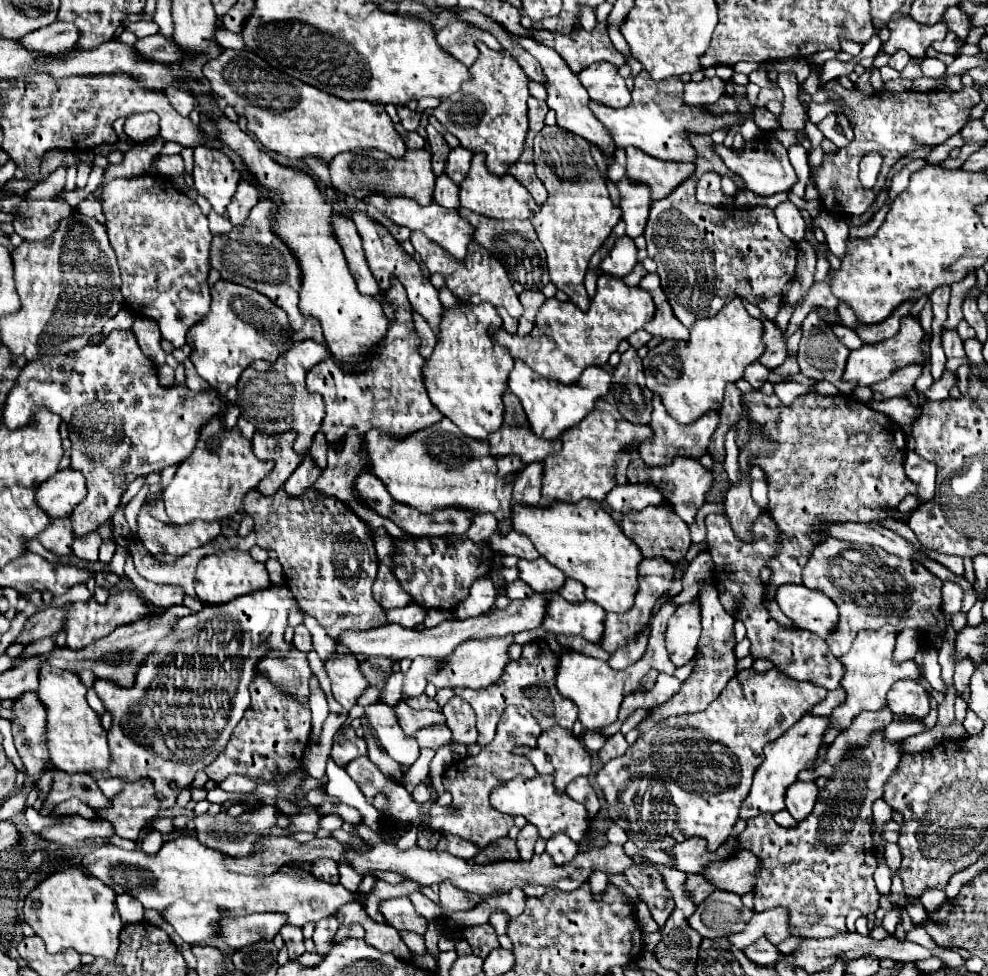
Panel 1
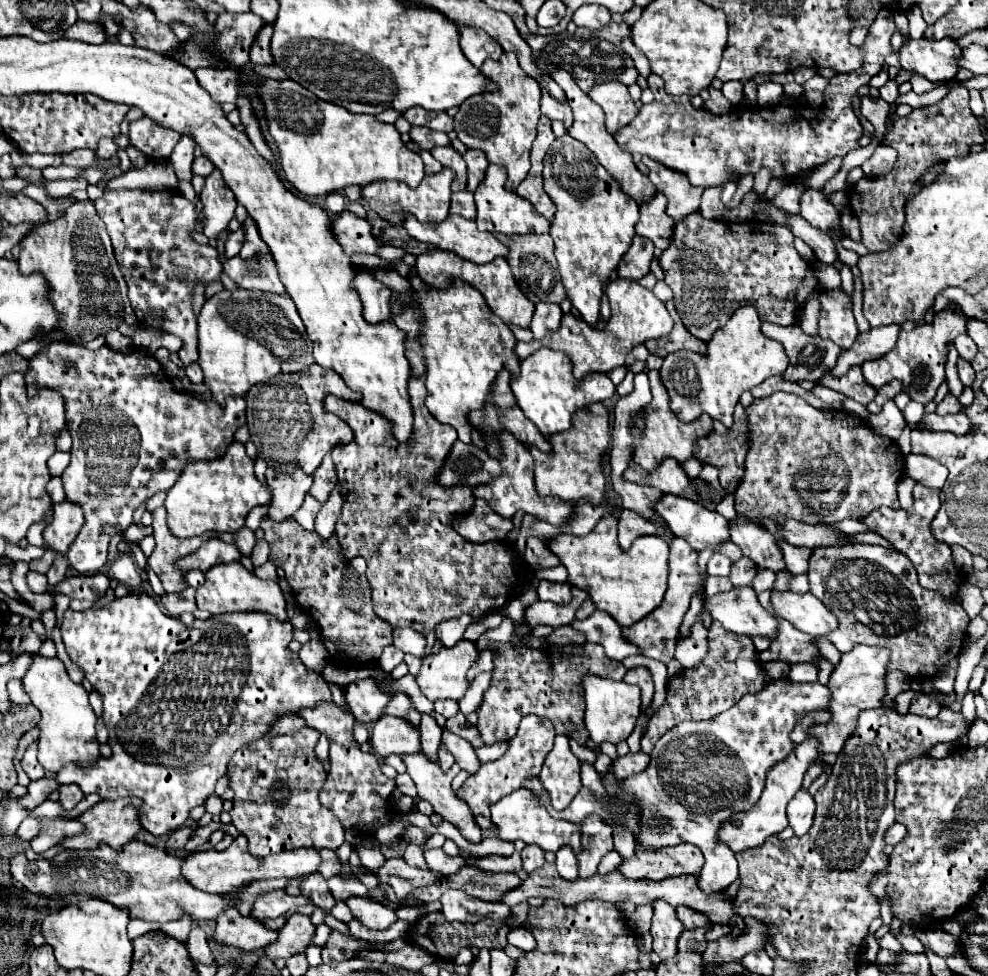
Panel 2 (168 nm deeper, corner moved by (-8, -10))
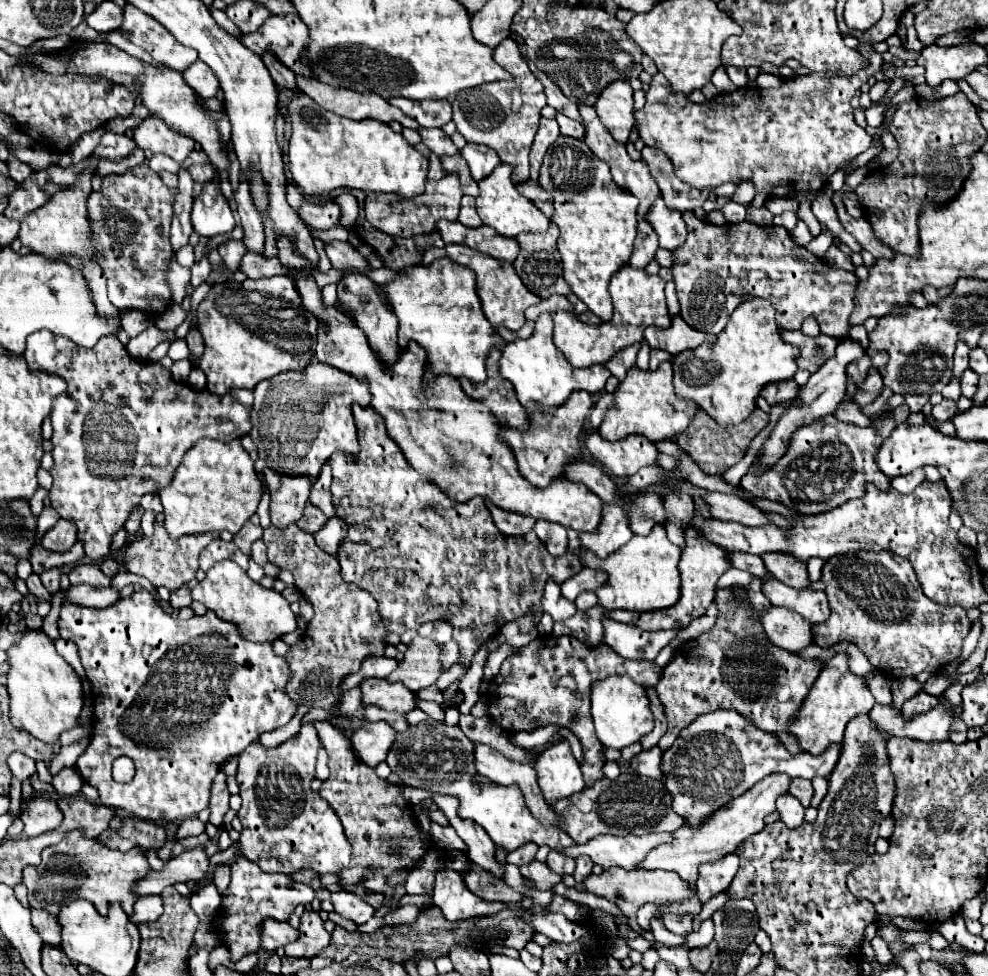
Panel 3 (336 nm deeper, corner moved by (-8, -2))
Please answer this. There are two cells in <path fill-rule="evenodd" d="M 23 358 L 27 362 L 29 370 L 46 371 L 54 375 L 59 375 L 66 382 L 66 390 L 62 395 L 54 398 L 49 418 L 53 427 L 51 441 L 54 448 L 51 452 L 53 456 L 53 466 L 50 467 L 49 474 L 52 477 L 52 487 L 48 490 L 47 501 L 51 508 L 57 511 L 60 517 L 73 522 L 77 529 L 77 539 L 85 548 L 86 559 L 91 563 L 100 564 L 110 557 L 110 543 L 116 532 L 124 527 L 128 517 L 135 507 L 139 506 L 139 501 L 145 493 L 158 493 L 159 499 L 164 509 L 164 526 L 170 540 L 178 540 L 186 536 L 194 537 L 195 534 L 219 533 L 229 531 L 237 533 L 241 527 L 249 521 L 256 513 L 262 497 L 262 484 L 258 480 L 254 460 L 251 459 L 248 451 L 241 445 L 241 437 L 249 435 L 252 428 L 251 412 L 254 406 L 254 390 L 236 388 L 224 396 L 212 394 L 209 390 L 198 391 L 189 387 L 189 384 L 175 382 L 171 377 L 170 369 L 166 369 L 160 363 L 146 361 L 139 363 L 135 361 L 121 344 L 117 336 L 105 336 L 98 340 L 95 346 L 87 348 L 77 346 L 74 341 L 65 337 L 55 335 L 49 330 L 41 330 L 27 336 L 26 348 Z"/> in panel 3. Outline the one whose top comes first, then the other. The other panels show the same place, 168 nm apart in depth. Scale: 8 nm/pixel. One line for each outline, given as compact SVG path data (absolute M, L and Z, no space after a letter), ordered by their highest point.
M41 330L27 336L26 348L23 352L23 358L27 362L29 370L46 371L54 375L59 375L66 382L66 390L62 395L54 398L51 413L49 418L53 427L53 435L51 441L54 448L51 452L53 456L53 466L50 467L49 474L52 477L52 487L48 490L47 501L51 508L57 511L60 517L73 522L77 529L77 539L85 548L86 559L91 563L100 564L106 558L110 557L110 543L116 532L124 527L128 517L135 507L139 506L139 501L145 493L158 493L164 490L165 487L172 483L173 476L176 475L177 467L181 464L185 452L200 439L214 439L218 442L230 442L235 439L241 439L244 435L249 435L252 428L251 412L254 406L254 390L236 388L235 391L230 391L224 396L212 394L209 390L198 391L189 387L189 384L175 382L171 377L170 369L166 369L160 363L152 363L146 361L139 363L135 361L126 349L126 346L121 344L117 336L105 336L98 340L95 346L87 348L77 346L74 341L65 337L55 335L49 330Z
M200 439L185 452L172 483L159 492L164 509L164 526L170 540L195 534L237 533L256 513L262 497L254 460L239 439L218 442Z

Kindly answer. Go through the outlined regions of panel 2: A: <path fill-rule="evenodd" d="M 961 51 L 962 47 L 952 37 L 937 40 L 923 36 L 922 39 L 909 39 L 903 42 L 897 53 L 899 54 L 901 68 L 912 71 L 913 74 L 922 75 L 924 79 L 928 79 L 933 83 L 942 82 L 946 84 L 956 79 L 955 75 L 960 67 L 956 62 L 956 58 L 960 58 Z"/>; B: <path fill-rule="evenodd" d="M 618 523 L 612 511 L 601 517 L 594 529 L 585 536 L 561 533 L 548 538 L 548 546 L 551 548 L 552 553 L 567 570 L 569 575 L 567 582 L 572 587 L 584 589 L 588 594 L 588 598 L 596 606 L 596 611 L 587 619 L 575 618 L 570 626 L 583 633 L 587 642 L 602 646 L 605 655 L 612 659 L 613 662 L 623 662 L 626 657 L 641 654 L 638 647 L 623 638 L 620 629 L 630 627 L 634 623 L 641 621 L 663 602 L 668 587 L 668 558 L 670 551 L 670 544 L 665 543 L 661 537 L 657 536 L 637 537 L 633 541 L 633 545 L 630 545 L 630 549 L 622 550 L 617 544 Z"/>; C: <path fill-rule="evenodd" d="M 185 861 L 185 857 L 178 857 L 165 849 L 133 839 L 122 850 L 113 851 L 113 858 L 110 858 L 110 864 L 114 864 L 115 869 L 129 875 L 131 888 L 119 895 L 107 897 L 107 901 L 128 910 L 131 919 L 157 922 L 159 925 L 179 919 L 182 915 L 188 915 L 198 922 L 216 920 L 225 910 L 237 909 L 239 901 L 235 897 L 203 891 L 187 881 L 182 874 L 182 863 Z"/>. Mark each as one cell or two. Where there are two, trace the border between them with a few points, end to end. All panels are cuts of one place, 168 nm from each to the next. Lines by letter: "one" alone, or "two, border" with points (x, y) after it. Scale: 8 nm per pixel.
A: one
B: two, border (596, 610), (604, 610), (620, 628)
C: one

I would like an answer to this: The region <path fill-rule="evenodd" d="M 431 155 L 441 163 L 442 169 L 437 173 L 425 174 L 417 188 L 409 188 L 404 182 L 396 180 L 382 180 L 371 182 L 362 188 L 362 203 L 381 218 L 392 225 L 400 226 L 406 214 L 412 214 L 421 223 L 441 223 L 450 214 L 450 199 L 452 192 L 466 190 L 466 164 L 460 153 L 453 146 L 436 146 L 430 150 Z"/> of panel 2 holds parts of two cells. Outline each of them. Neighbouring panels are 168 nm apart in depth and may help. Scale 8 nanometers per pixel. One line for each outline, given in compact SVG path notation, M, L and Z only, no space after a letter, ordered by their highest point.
M436 146L430 150L431 155L437 162L441 163L442 167L450 168L454 171L454 179L451 186L451 192L466 190L467 174L466 164L460 153L457 153L453 146Z
M442 167L437 173L425 174L424 179L417 188L409 188L404 182L396 180L382 180L371 182L362 188L362 203L370 208L381 218L392 225L400 226L402 218L406 214L412 214L421 223L441 223L450 214L451 186L454 179L454 171Z

